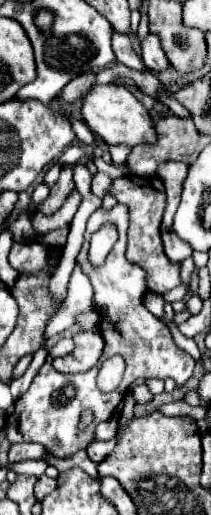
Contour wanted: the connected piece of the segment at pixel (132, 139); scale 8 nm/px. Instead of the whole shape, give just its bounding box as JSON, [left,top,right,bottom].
[81,83,155,147]

